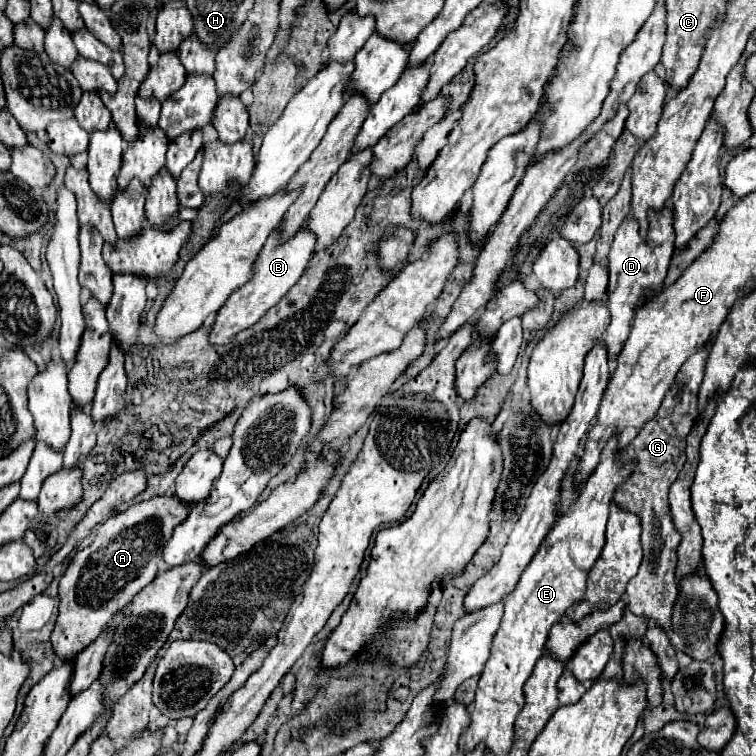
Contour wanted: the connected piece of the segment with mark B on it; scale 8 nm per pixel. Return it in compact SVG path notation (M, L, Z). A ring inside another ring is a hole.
M301 229L287 243L279 243L277 231L273 231L267 239L267 243L263 245L261 253L257 255L257 261L253 263L253 277L241 289L237 289L227 299L227 303L217 311L209 341L213 345L227 345L237 333L255 325L273 305L277 305L279 299L287 295L287 291L301 279L303 271L307 269L307 265L313 257L315 241L317 239L309 229Z

